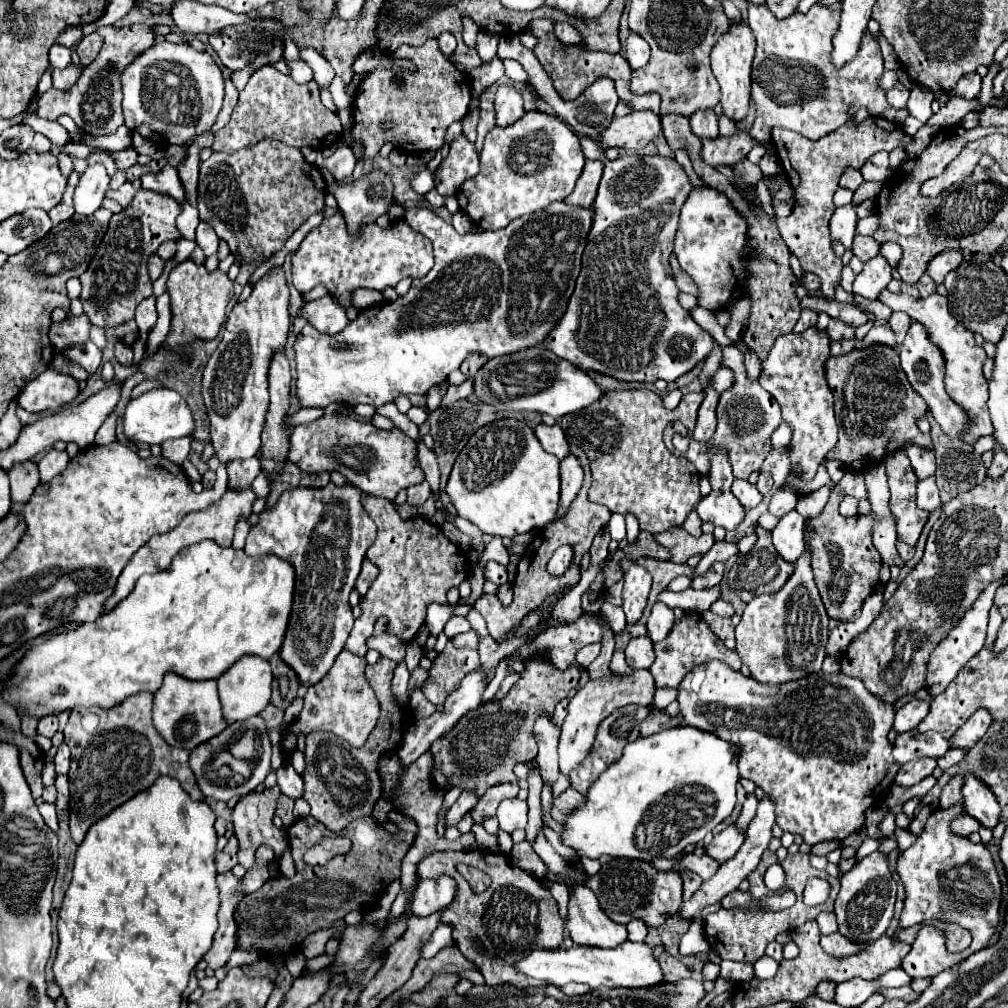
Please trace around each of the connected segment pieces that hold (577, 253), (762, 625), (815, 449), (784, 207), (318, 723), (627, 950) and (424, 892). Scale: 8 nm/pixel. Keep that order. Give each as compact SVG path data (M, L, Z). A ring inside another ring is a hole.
M554 202L546 210L538 210L536 214L516 218L512 224L508 224L506 228L502 228L498 232L468 232L468 234L458 234L450 222L444 222L430 208L420 208L420 206L408 208L404 220L412 230L424 234L432 242L432 246L434 246L434 266L432 266L432 270L424 278L416 278L412 282L408 294L400 296L396 302L382 302L382 304L370 306L366 310L360 310L358 318L352 320L342 332L338 332L334 336L324 336L320 332L316 332L310 324L304 326L304 330L298 334L298 338L294 342L296 374L298 374L296 376L296 396L298 396L302 408L326 408L334 402L350 406L350 408L354 408L358 404L370 404L370 406L378 408L386 402L392 402L398 394L426 394L430 386L444 382L452 370L458 370L468 354L476 352L476 354L484 354L488 358L496 358L496 356L504 356L504 354L512 354L512 352L518 352L518 350L524 350L524 348L544 344L546 338L550 336L550 332L554 330L554 326L564 316L568 300L574 292L574 284L576 284L576 278L578 278L578 272L580 272L582 250L586 246L586 236L588 236L588 230L592 226L592 210L580 210L580 208L574 208L574 206L566 206L566 202Z
M806 542L806 550L794 562L794 572L788 578L788 582L782 586L782 590L778 590L774 594L756 596L746 604L742 620L736 626L736 652L742 658L742 662L750 668L752 678L756 678L762 684L780 686L790 680L800 680L822 668L822 662L826 658L828 622L830 622L830 618L824 610L824 604L820 600L820 594L818 594L818 588L814 582L814 574L812 574L812 546Z
M810 326L808 330L796 334L778 336L766 360L762 362L762 374L758 378L760 386L768 390L782 408L782 418L792 426L790 462L800 466L800 472L790 470L790 476L800 480L812 480L818 466L824 462L826 454L838 442L838 424L834 418L834 396L826 380L826 360L830 356L830 336L826 330Z
M772 198L772 208L774 208L774 214L776 214L776 218L784 218L784 216L790 216L790 212L792 212L792 200L790 202L780 202L780 200L776 200L776 198Z
M342 650L338 654L338 658L336 658L334 666L328 670L328 674L316 686L308 688L308 692L304 696L302 712L286 728L286 732L284 732L286 734L284 736L286 754L290 754L296 748L296 738L300 732L308 734L312 730L328 730L332 734L336 732L338 736L348 740L352 746L364 744L364 738L368 738L368 734L376 726L378 710L380 710L374 690L368 686L368 682L364 682L364 666L366 666L366 660L356 654L350 654L348 650Z
M630 940L622 942L616 948L598 948L598 946L574 944L568 950L564 950L564 948L532 950L526 958L522 958L520 962L514 962L512 966L516 972L520 972L524 976L532 976L536 980L554 984L558 988L562 988L570 982L588 984L590 988L602 988L602 986L638 988L638 986L654 986L656 982L666 980L658 962L652 956L652 950L646 944L636 944Z
M442 874L440 878L426 878L418 882L414 900L412 900L412 912L416 916L430 916L440 908L446 908L456 894L456 880L448 874Z

